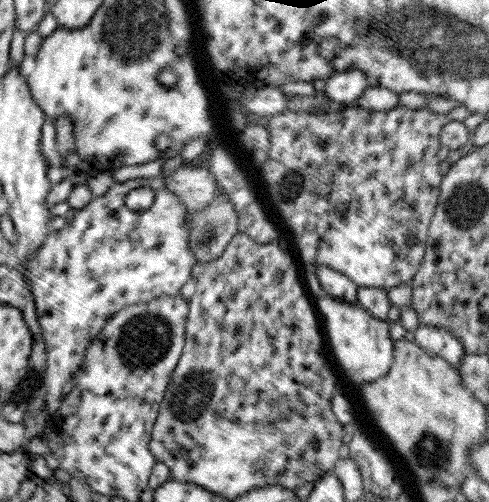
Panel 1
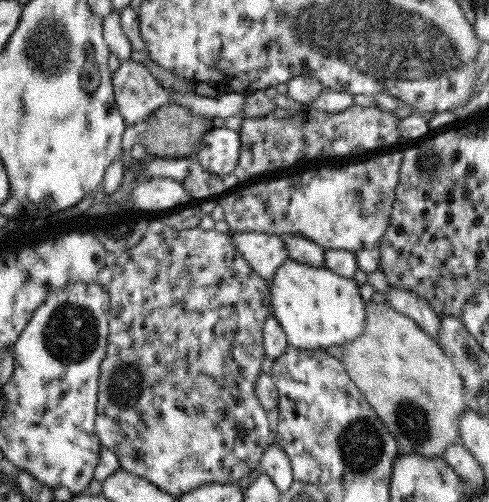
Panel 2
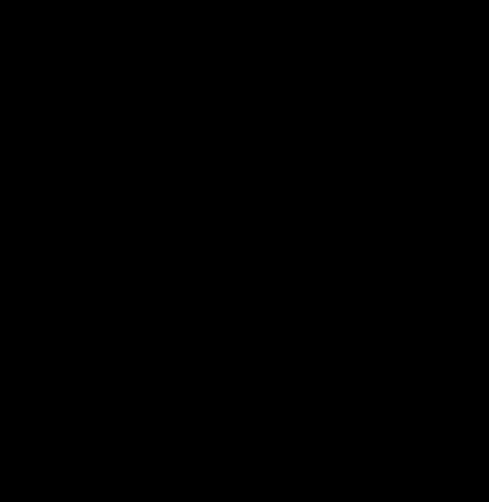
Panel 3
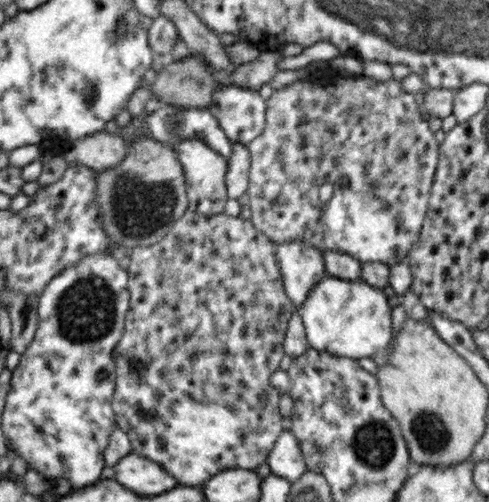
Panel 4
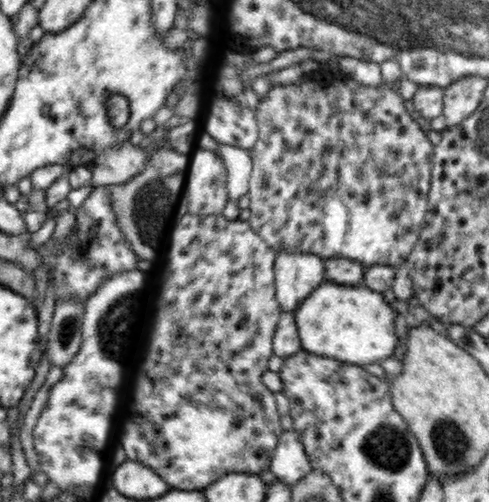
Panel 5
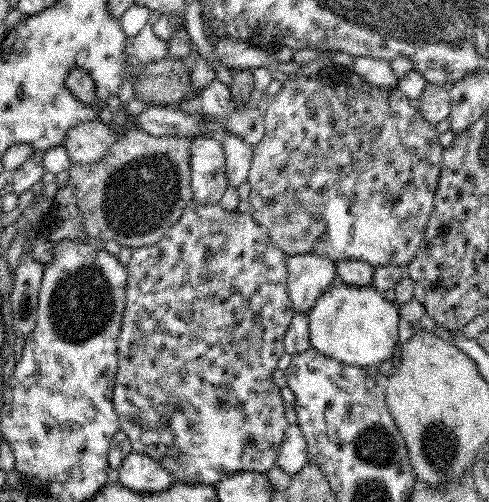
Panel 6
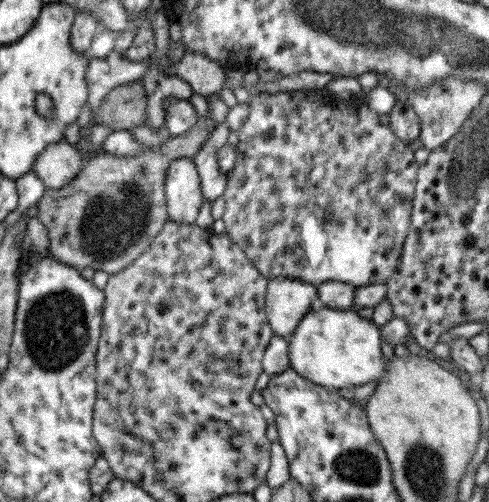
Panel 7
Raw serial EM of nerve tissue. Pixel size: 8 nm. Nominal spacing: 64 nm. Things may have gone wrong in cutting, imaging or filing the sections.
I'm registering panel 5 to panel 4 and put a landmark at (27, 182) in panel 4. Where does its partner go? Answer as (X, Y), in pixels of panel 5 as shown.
(55, 201)

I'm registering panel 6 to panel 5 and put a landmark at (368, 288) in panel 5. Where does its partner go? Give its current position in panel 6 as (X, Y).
(371, 287)

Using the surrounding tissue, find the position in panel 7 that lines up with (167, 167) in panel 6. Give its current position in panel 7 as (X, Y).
(140, 192)

